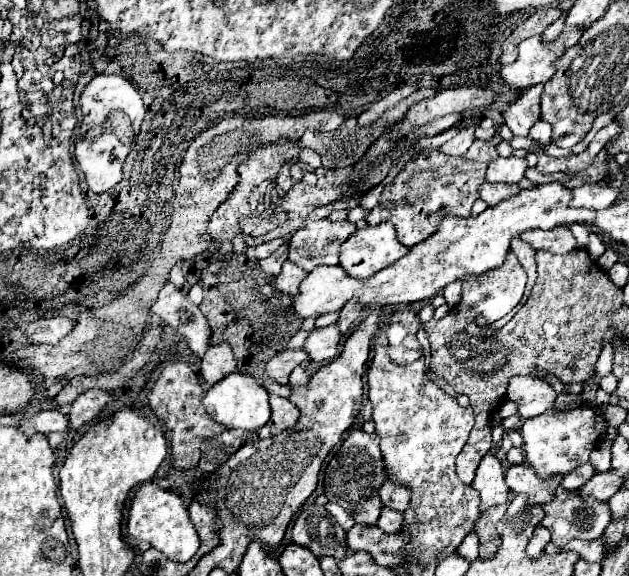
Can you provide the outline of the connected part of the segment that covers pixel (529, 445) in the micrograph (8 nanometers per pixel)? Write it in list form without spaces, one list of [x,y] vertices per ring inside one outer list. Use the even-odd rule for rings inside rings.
[[[577,406],[573,410],[547,410],[535,418],[527,418],[521,426],[525,458],[537,472],[541,480],[549,480],[557,474],[569,474],[577,466],[589,460],[591,450],[599,442],[599,432],[595,430],[597,410],[591,406]]]

